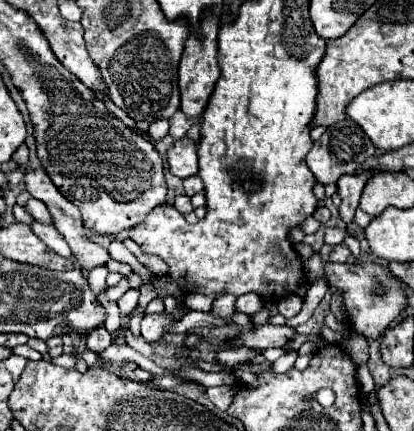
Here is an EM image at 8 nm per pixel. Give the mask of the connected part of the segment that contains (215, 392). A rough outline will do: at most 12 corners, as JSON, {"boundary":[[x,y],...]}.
{"boundary":[[237,386],[206,389],[207,398],[226,411],[237,393]]}

